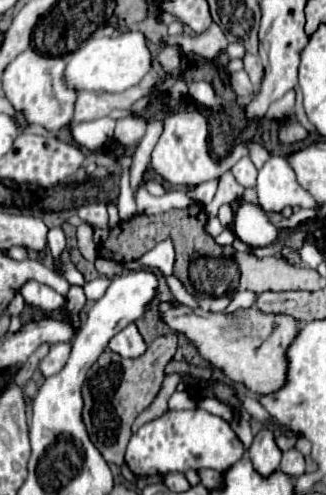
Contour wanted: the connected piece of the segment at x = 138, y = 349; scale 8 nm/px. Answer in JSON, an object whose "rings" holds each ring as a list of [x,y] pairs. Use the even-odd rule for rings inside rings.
{"rings":[[[129,323],[123,331],[119,331],[111,341],[109,341],[109,349],[113,353],[119,353],[121,357],[141,357],[141,353],[145,353],[145,341],[137,331],[135,323]]]}

